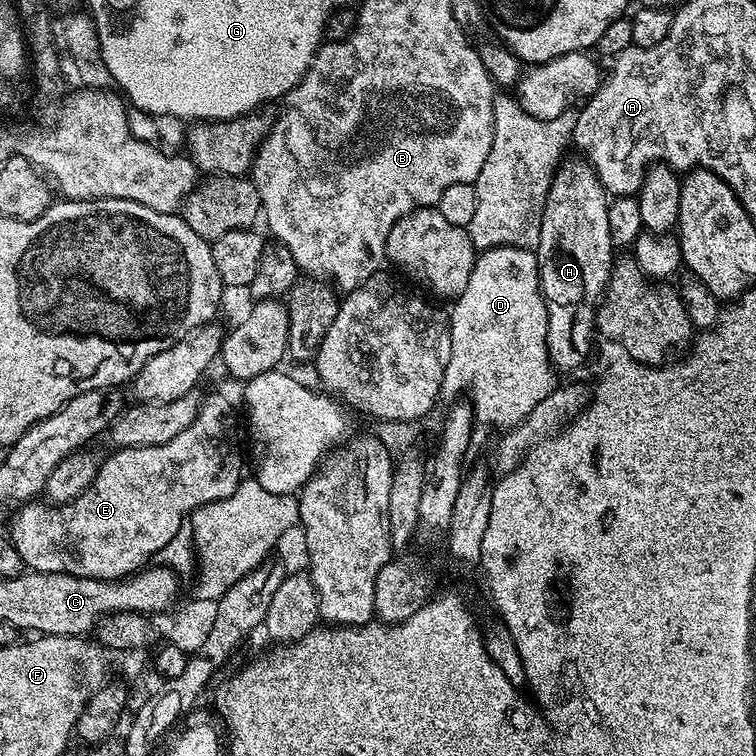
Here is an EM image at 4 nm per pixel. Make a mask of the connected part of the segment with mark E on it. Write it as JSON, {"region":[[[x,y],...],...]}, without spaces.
{"region":[[[203,397],[200,400],[200,409],[194,418],[194,422],[190,422],[190,426],[186,426],[186,430],[182,430],[182,434],[174,434],[174,438],[170,438],[170,442],[162,442],[162,446],[117,448],[111,453],[113,456],[107,457],[105,455],[101,459],[100,469],[92,485],[69,504],[59,506],[49,506],[44,502],[21,504],[19,508],[15,509],[14,515],[11,517],[13,520],[10,539],[13,546],[18,550],[18,554],[22,554],[22,562],[25,569],[33,572],[61,572],[71,576],[94,578],[95,580],[122,580],[125,576],[130,576],[141,571],[156,556],[158,551],[162,550],[174,538],[179,528],[191,517],[194,510],[198,510],[203,504],[218,502],[222,498],[230,498],[230,494],[234,494],[234,490],[238,490],[240,481],[245,479],[246,476],[246,472],[244,472],[244,452],[240,449],[240,432],[242,436],[241,417],[240,420],[236,417],[236,408],[226,397]]]}

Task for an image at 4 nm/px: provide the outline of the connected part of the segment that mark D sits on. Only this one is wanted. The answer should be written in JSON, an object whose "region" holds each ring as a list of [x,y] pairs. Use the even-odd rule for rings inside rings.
{"region":[[[510,246],[483,249],[470,270],[466,290],[453,304],[448,322],[450,362],[446,362],[440,395],[452,402],[465,388],[477,425],[513,428],[558,387],[557,373],[548,359],[548,311],[540,293],[535,251]]]}

